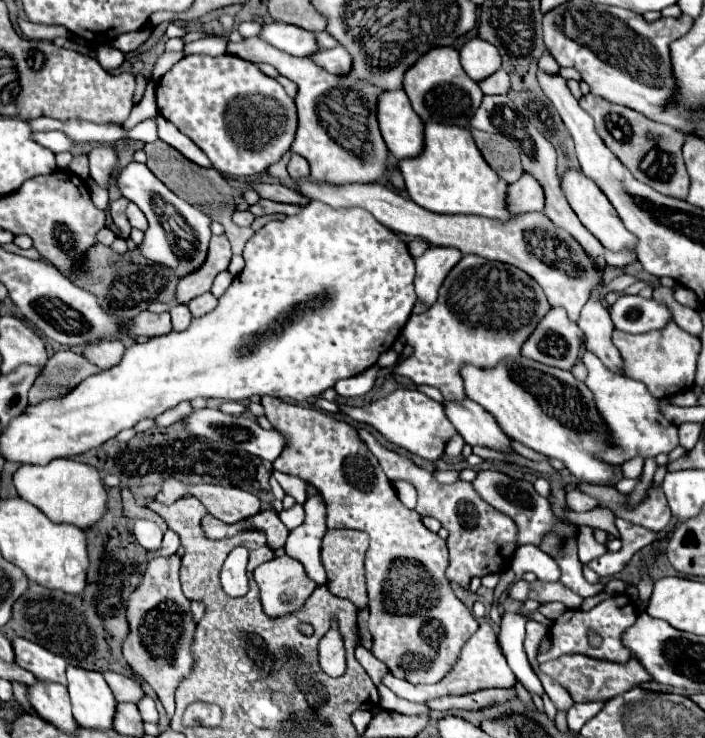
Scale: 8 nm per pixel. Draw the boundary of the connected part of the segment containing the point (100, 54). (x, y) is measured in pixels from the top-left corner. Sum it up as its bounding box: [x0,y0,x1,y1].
[96,45,125,71]

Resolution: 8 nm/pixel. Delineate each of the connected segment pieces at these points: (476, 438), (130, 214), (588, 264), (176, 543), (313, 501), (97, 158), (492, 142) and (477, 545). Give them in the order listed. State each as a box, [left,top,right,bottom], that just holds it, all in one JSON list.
[[442,399,512,451],[126,203,148,231],[294,179,602,321],[148,531,180,559],[284,493,326,585],[90,145,118,189],[472,129,522,185],[360,429,518,589]]

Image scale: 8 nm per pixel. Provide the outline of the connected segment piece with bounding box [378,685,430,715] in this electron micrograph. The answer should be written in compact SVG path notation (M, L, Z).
M378 685L378 695L380 695L380 707L386 711L398 711L404 715L418 715L418 713L426 713L428 715L428 707L420 705L420 703L410 703L406 699L396 697L386 685Z

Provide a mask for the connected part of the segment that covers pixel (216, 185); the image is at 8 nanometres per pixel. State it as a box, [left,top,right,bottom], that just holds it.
[144,141,254,255]

